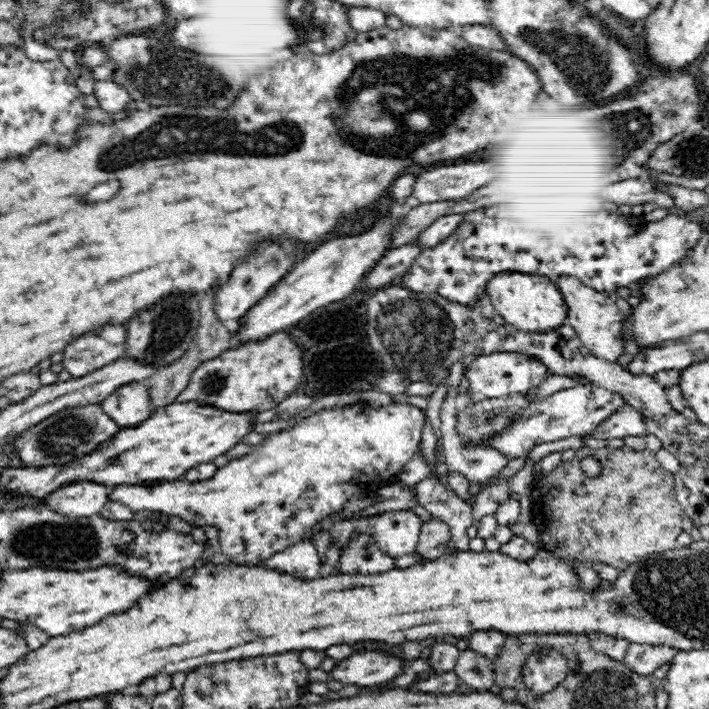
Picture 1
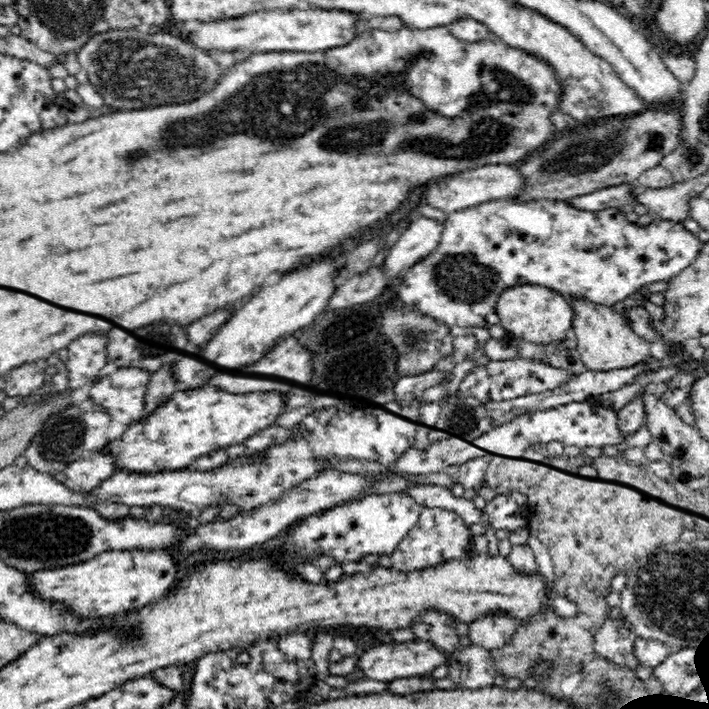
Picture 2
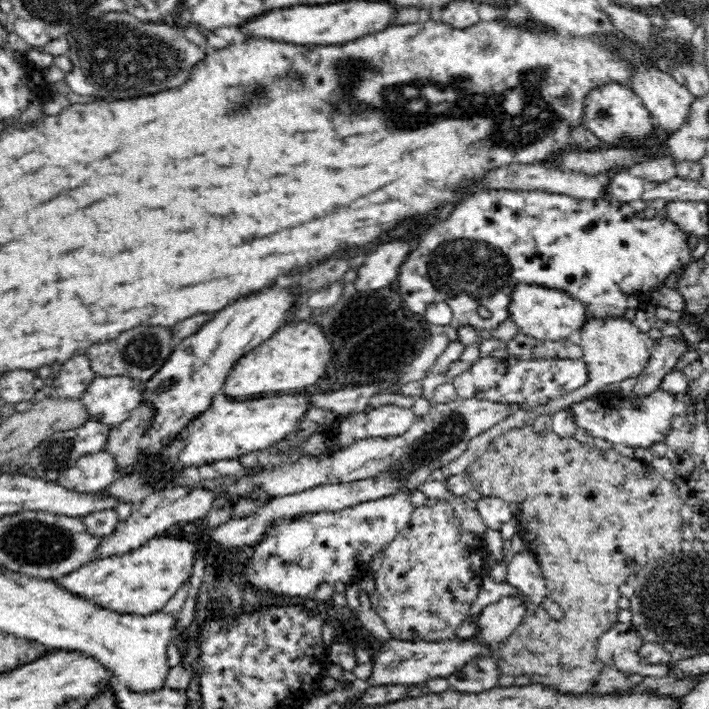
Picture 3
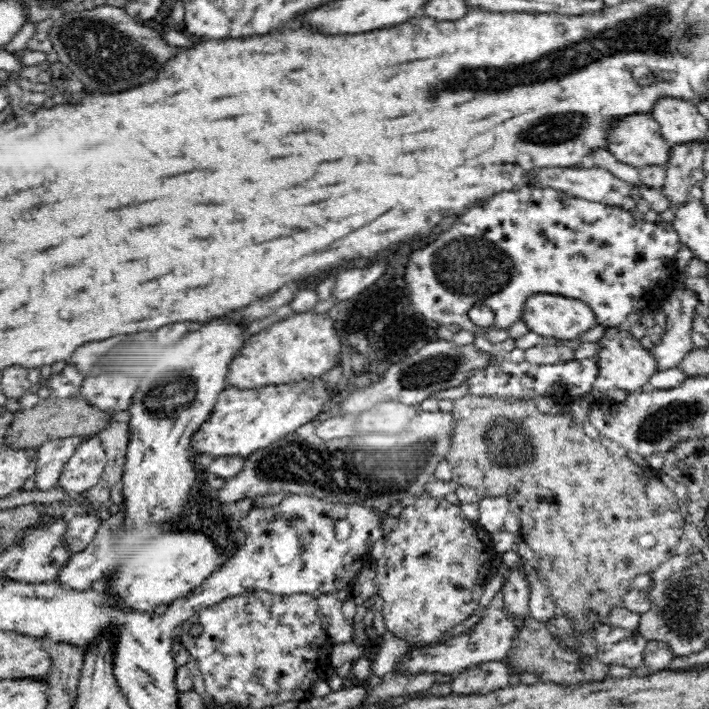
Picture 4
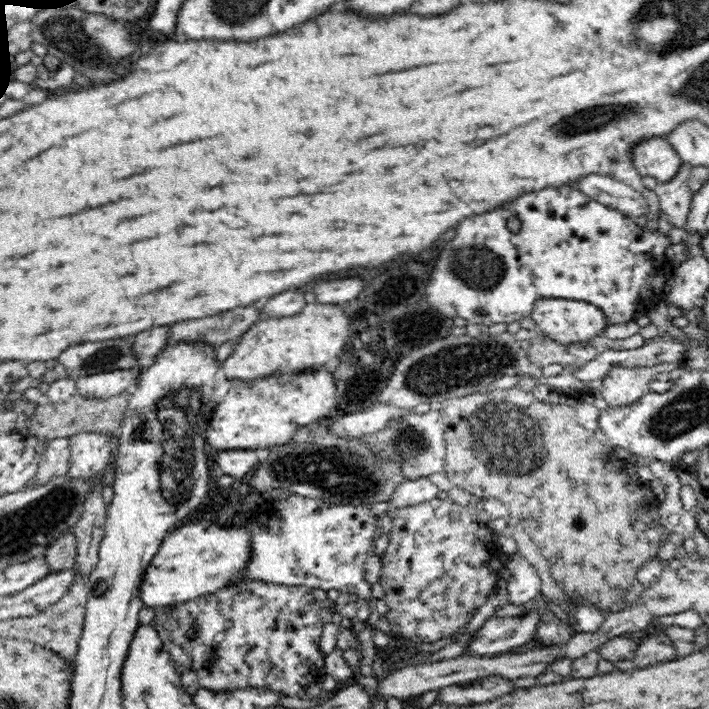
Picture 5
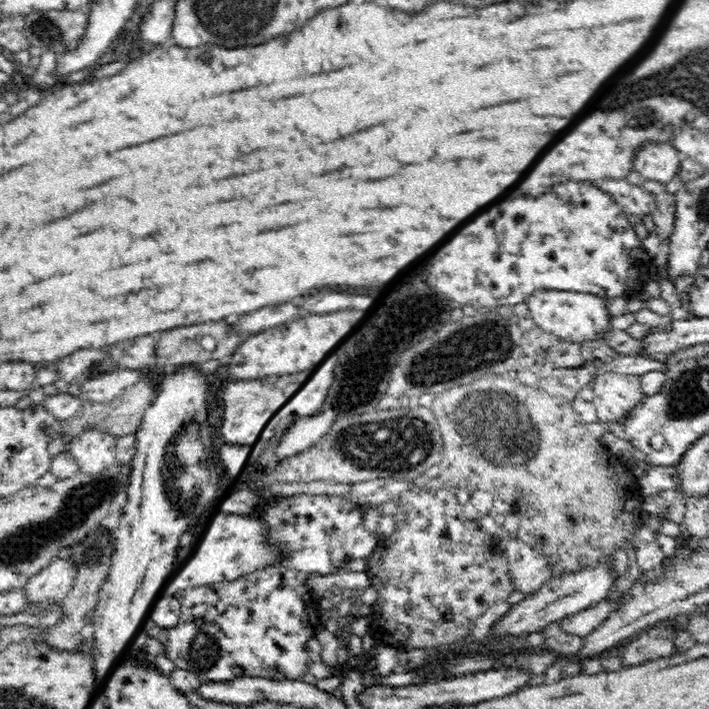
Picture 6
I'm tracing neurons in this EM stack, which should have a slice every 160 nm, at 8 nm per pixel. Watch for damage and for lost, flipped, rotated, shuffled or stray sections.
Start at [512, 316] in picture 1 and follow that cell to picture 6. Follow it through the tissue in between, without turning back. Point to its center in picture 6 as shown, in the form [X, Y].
[573, 318]

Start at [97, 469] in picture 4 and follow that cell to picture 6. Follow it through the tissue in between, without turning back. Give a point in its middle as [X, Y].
[93, 449]

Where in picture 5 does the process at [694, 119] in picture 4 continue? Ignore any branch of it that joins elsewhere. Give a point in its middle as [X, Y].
[698, 145]

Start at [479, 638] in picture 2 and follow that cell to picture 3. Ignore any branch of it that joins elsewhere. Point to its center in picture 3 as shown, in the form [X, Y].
[496, 623]

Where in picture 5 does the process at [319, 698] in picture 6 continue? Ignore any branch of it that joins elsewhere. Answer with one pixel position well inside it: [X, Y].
[232, 706]

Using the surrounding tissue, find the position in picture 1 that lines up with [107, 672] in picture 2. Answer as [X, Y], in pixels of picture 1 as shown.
[106, 676]

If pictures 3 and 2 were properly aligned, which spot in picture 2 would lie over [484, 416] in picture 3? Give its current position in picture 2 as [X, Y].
[482, 422]

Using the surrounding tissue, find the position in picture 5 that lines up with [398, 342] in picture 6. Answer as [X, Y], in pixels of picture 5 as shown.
[410, 352]

